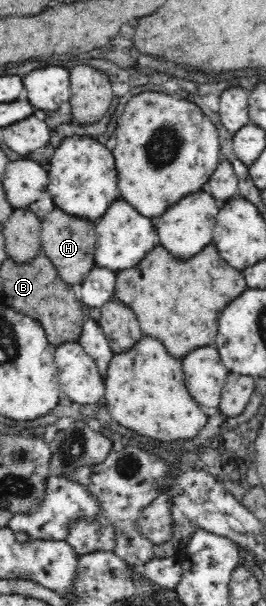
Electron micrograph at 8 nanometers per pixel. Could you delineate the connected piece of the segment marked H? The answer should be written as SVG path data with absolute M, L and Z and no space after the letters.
M56 207L41 220L41 249L45 256L51 261L53 267L58 273L64 284L73 286L74 284L84 282L90 271L95 266L95 257L93 249L97 233L95 224L90 221L76 221L74 217L64 217Z

